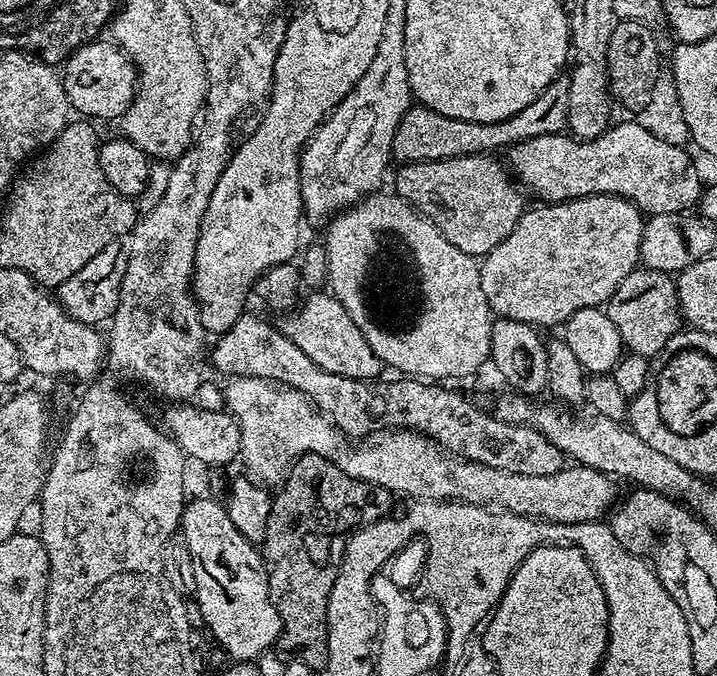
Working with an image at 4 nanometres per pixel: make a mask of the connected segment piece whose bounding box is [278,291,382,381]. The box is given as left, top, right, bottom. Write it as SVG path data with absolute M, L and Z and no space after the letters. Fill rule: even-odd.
M324 292L305 295L297 307L283 313L278 320L280 332L286 334L286 338L290 338L310 359L318 362L322 370L330 370L330 374L342 374L355 380L375 381L379 377L376 375L382 371L382 365L370 342L354 318L350 318L346 306L342 306L342 302L338 302L335 296Z

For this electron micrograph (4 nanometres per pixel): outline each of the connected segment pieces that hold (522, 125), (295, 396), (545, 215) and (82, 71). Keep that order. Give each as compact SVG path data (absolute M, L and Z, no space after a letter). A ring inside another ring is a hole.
M413 106L398 124L392 155L397 161L413 164L459 156L496 154L499 148L507 150L513 144L526 140L526 110L518 110L518 114L498 122L466 122L462 118L446 118L446 114L438 114L423 106Z
M234 376L227 383L223 385L224 403L227 411L240 422L239 459L244 460L245 466L248 467L247 475L256 483L279 486L288 479L292 464L305 452L336 454L332 452L339 450L342 436L336 425L296 388L287 388L284 384L266 378L250 378L249 376Z
M584 196L581 200L565 200L562 204L544 204L536 207L540 208L529 207L518 222L518 226L514 226L514 230L510 230L510 238L506 238L498 246L494 246L494 250L490 250L487 256L483 257L480 264L482 290L497 317L505 320L517 320L533 326L541 326L540 324L563 326L578 310L607 305L614 290L618 290L618 286L622 286L624 279L641 263L640 247L642 246L645 217L640 209L635 204L631 204L625 196Z
M108 38L83 44L69 56L62 68L62 82L69 107L81 117L98 122L120 119L136 97L138 87L136 65L115 41Z

